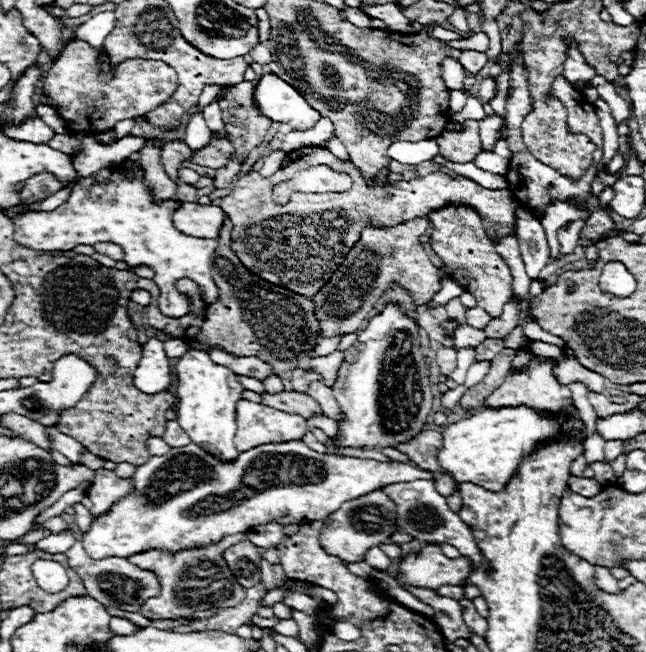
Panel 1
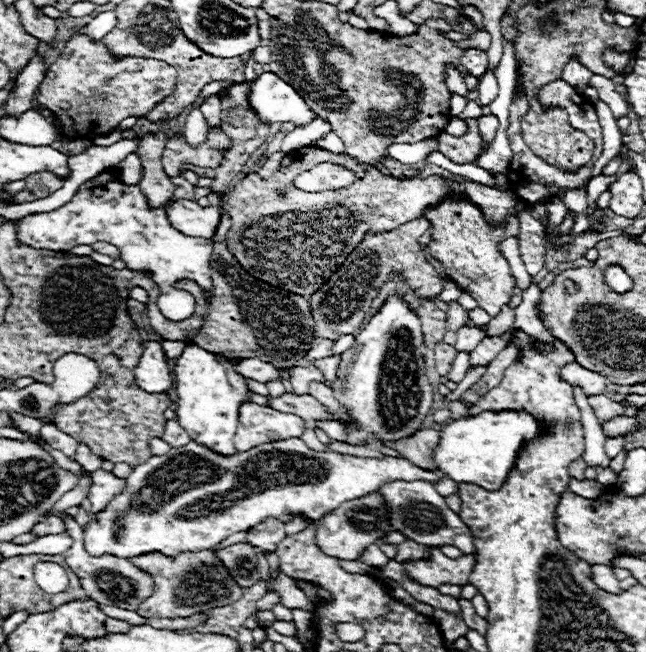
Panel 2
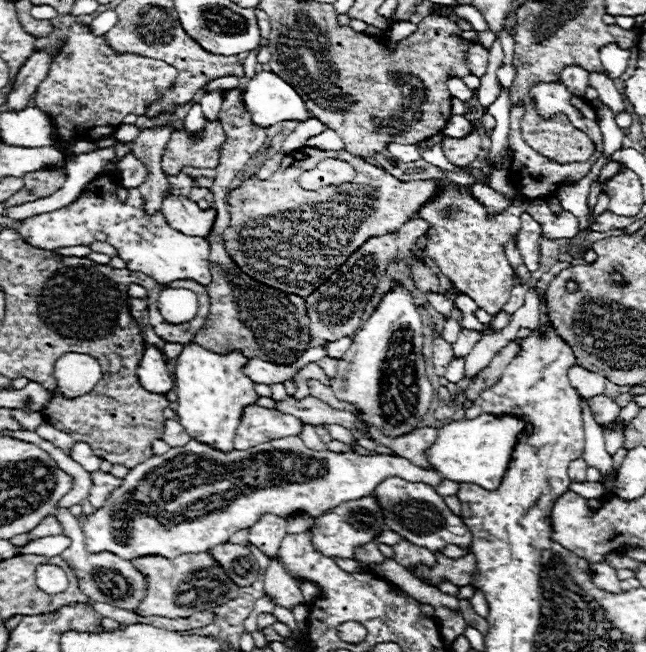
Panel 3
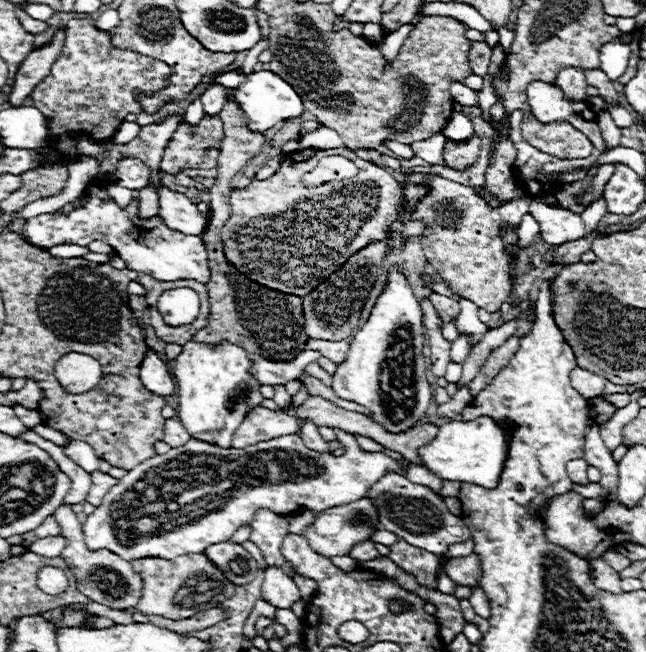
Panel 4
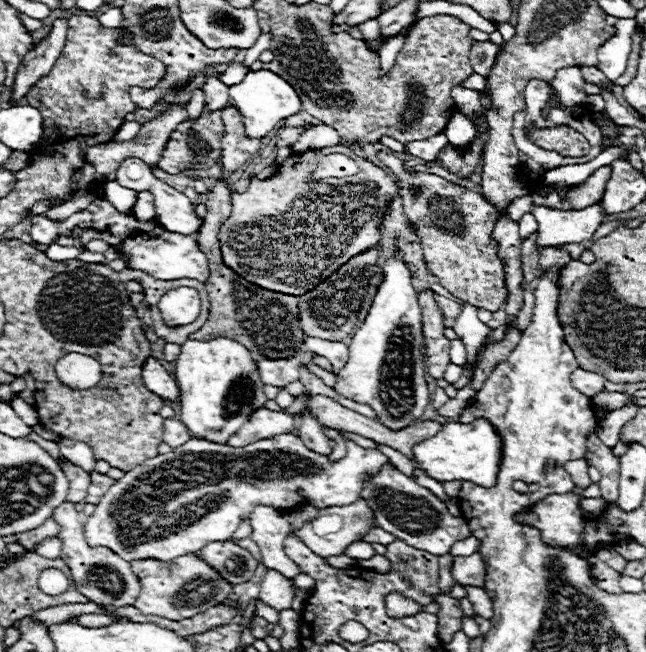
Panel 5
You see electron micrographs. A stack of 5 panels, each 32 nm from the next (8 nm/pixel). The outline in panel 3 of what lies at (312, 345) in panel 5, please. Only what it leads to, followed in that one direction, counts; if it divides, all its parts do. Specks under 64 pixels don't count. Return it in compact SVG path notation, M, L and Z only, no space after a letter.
M340 338L340 340L336 340L336 342L324 342L322 346L324 346L326 354L336 360L336 358L342 358L342 356L344 356L344 352L350 348L350 344L352 344L350 338Z

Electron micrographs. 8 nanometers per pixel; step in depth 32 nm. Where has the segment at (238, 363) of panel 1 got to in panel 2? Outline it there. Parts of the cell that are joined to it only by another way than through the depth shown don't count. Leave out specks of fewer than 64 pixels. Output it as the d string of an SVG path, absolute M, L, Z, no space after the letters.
M244 358L238 368L236 368L242 376L252 378L256 382L270 382L270 380L284 380L284 376L288 374L288 370L278 370L274 368L270 362L262 362L260 358Z

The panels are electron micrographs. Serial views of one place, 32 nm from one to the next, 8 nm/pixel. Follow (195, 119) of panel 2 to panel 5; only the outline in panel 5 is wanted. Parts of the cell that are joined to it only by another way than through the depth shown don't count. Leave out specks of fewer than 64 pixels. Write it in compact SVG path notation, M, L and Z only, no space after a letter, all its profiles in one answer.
M196 88L190 96L190 102L188 102L188 116L198 118L202 112L202 106L204 106L204 90Z

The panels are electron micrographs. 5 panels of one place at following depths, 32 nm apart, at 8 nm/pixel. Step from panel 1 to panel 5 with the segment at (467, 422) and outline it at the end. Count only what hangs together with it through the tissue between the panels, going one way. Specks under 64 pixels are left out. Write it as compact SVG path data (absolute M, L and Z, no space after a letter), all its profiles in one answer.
M476 420L472 424L448 422L436 436L416 444L412 452L416 466L430 478L438 478L438 482L470 480L486 488L496 484L496 472L500 464L500 438L486 420Z

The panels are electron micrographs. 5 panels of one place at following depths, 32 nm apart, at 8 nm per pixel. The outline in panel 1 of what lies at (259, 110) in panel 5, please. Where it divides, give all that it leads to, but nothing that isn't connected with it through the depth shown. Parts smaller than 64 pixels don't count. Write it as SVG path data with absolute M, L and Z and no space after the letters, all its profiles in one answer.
M276 74L260 76L254 88L256 108L272 122L286 122L296 130L306 130L320 120L320 114L308 106L304 96Z

